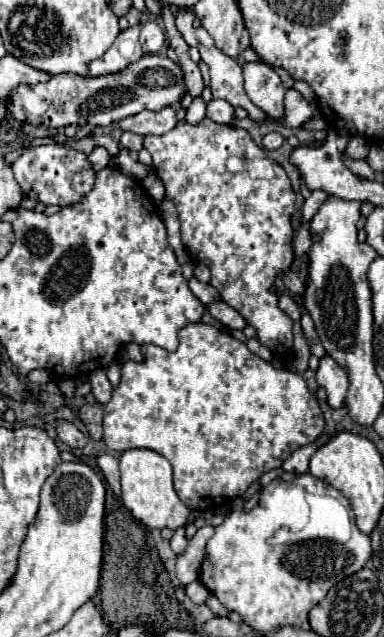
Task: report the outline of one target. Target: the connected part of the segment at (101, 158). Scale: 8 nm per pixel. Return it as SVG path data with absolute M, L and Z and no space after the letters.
M96 147L96 149L88 155L88 163L92 165L94 171L104 169L104 167L108 165L108 161L110 161L110 153L108 153L104 147Z

